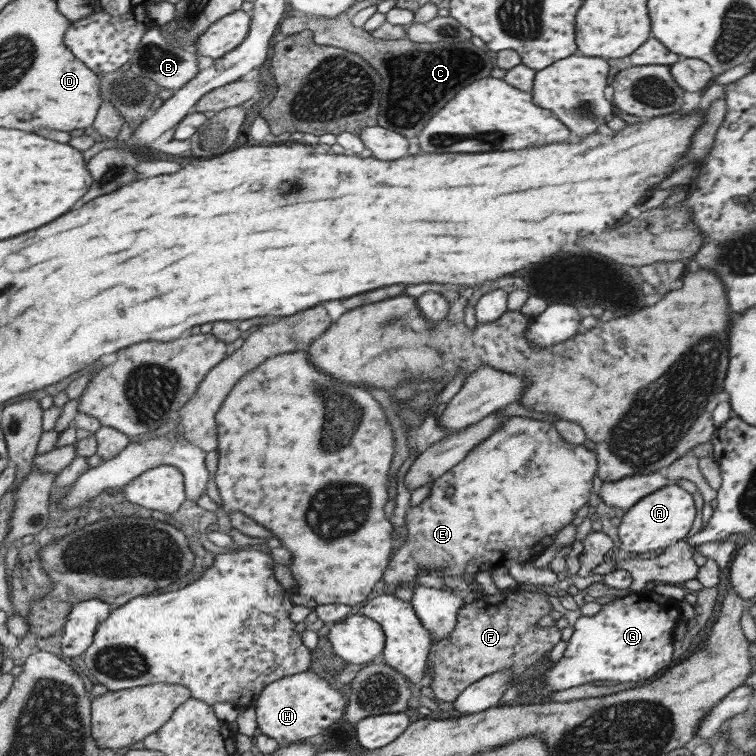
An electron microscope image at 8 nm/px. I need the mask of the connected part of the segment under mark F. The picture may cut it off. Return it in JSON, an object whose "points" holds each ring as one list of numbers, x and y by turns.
{"points":[[516,587,501,589,494,595,482,595,457,611,456,621,448,637,430,642,430,652,426,663,430,666,430,680,426,685,431,688,432,696,443,702,452,702,465,687,480,678,498,670,510,670,513,683,519,683,519,676,531,668,544,654,548,654,560,640,560,630,556,627,541,627,535,624,552,609,548,596,543,592,519,590]]}

